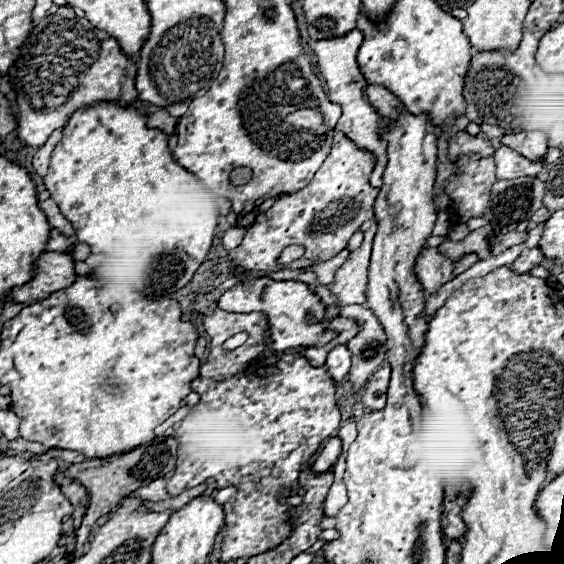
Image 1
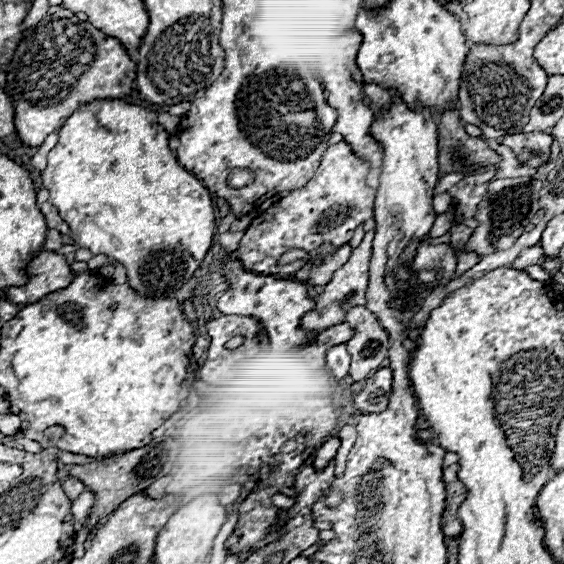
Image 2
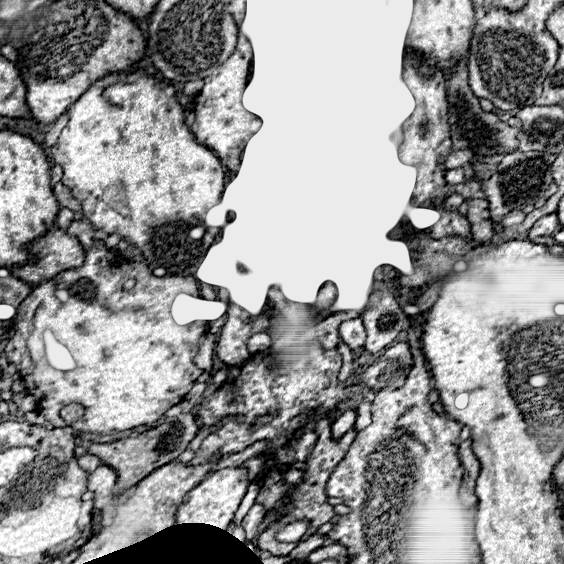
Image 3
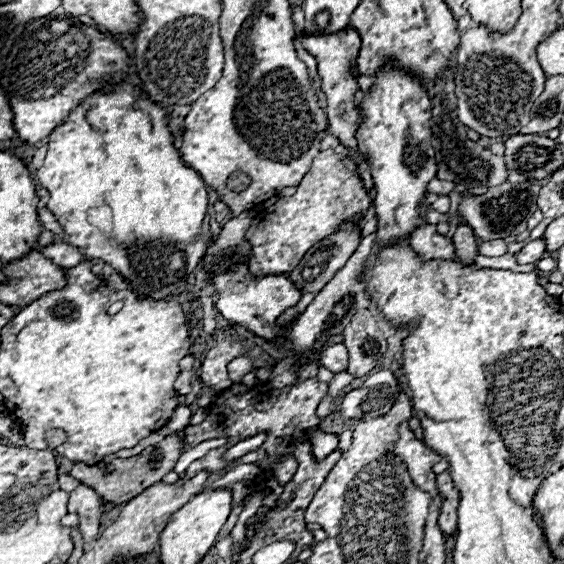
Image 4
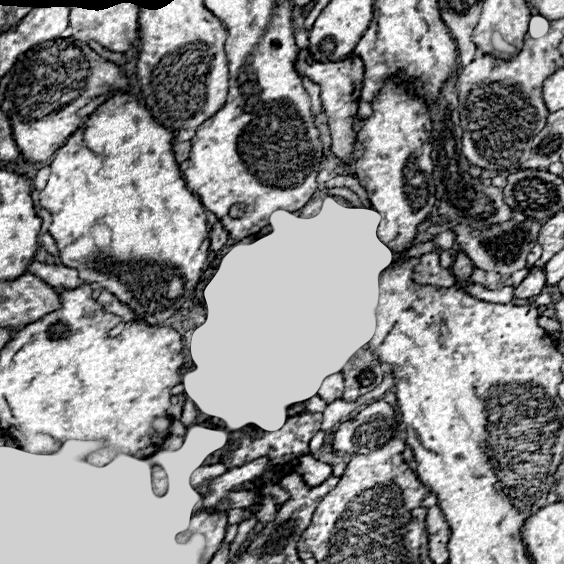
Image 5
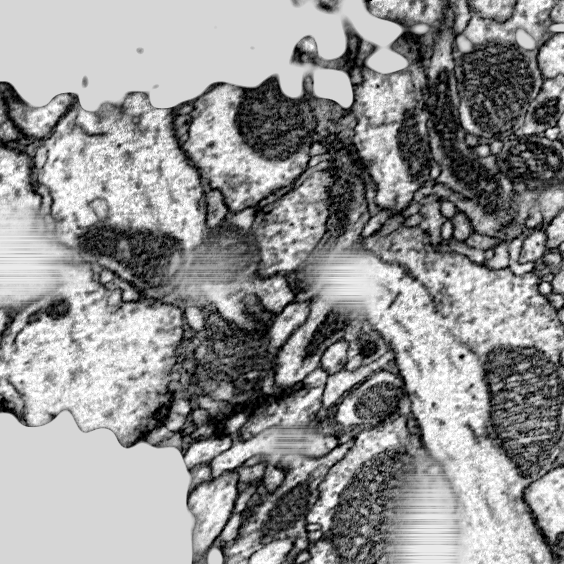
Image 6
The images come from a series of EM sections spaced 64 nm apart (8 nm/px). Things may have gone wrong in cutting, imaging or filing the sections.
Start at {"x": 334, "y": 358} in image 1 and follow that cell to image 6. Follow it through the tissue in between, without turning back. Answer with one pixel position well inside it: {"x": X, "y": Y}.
{"x": 336, "y": 357}

